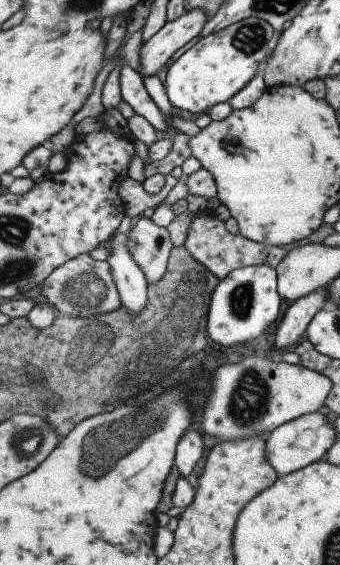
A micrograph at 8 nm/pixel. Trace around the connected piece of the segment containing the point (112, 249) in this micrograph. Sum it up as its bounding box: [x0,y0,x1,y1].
[104,216,147,317]

